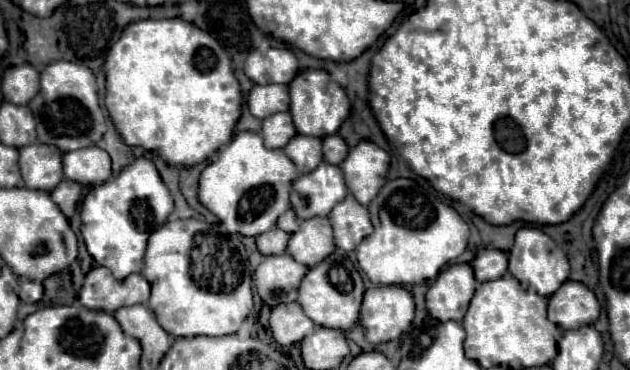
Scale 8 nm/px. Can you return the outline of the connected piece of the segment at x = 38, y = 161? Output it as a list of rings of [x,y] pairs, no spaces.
[[[31,144],[19,148],[19,168],[25,186],[33,190],[51,192],[63,180],[61,158],[63,152],[55,146]]]

